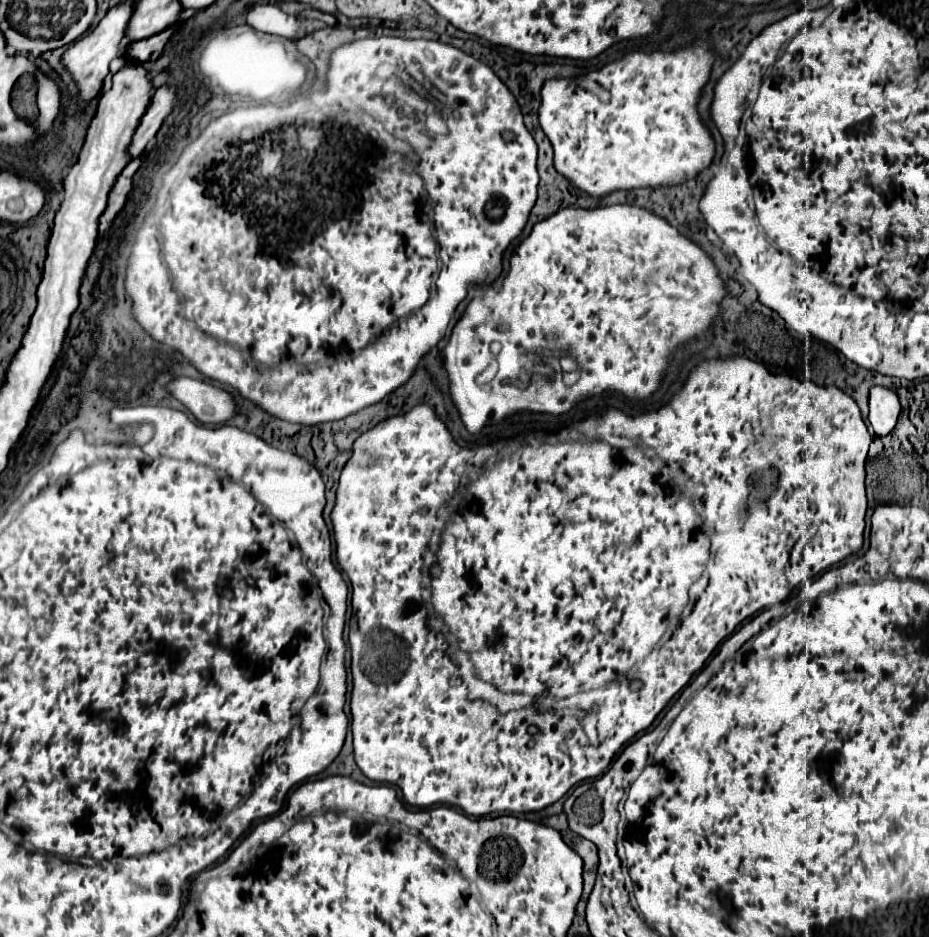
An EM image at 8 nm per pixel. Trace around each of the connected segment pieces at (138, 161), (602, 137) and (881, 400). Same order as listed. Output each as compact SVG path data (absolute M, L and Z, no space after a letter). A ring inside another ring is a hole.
M147 151L141 156L129 162L126 168L121 172L120 176L116 179L116 182L110 191L108 196L108 204L104 214L99 220L99 234L98 238L101 239L105 236L108 229L111 227L115 217L124 207L128 194L132 189L132 177L139 169L141 164L145 161Z
M702 40L670 54L630 52L622 60L616 60L598 72L578 76L576 80L560 78L544 82L538 114L540 126L554 146L554 166L560 174L568 176L574 186L592 196L606 196L614 190L642 186L670 186L694 178L700 170L710 166L714 158L714 140L696 112L696 102L702 86L710 78L712 62L712 48Z
M874 386L870 390L870 412L868 420L874 428L876 436L886 436L896 426L896 418L900 414L900 402L894 390Z

